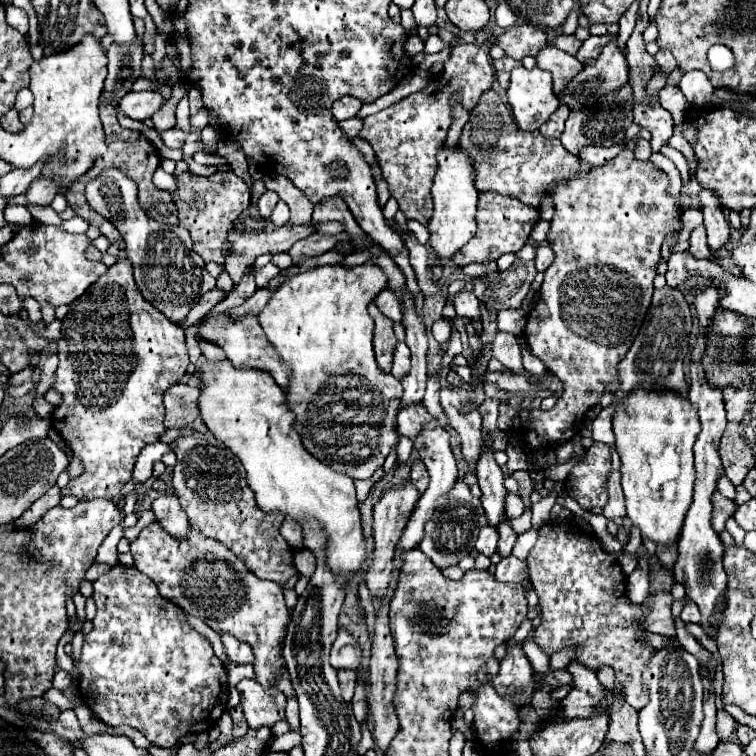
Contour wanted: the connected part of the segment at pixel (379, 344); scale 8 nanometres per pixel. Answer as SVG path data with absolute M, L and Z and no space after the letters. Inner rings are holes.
M374 304L368 306L370 310L370 316L374 318L376 322L376 328L374 328L374 356L376 356L376 362L380 366L382 372L390 372L392 368L392 356L394 356L394 350L396 350L396 336L394 336L394 322L390 318L386 318Z

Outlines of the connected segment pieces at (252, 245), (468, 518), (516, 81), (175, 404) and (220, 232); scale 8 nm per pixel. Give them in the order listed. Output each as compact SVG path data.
M248 212L248 214L242 214L242 216L234 222L234 230L232 230L232 234L228 236L228 240L230 240L230 244L232 244L232 252L226 256L226 268L230 270L232 282L234 282L234 284L240 282L240 278L242 278L244 272L246 272L246 268L252 266L252 262L256 260L256 256L266 254L266 252L270 252L270 254L288 252L294 242L298 242L298 240L302 240L302 238L314 234L314 232L316 232L316 224L314 224L314 222L310 222L308 226L304 226L304 224L302 224L302 226L296 226L296 224L290 224L290 222L286 222L284 226L274 226L272 220L266 220L266 218L262 218L260 214L250 214L250 212Z
M456 480L448 490L448 494L442 494L436 500L434 514L424 526L424 538L420 540L418 548L432 560L432 564L438 570L456 566L462 558L466 558L474 550L478 532L486 524L488 524L488 518L484 514L484 508L480 506L480 500L470 494L470 488L464 482Z
M518 66L512 70L508 104L516 116L520 130L538 130L560 106L552 92L552 76L546 70L526 70Z
M174 384L164 394L164 406L166 406L166 428L186 428L198 418L198 400L200 390L192 388L188 384Z
M182 172L176 178L176 192L172 194L180 226L190 230L194 250L204 258L204 262L216 262L224 264L224 252L226 252L226 236L228 236L228 222L234 222L242 210L250 204L250 192L242 178L238 178L234 172L216 172L214 176L202 178L190 172Z

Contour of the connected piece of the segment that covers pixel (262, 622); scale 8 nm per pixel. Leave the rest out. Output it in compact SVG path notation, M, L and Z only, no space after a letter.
M154 522L140 532L130 552L134 566L156 582L162 598L180 606L186 614L200 618L214 632L232 634L252 646L256 656L256 682L270 694L276 678L286 668L282 640L290 624L290 614L286 612L282 588L276 582L252 574L240 556L234 556L222 542L206 538L192 526L184 540L176 540Z

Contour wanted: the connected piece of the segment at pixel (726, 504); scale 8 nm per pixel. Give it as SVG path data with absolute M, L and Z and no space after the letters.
M718 490L712 498L712 504L714 504L714 516L712 516L712 526L716 532L722 532L724 530L724 524L726 520L736 512L736 504L728 498L724 498Z

